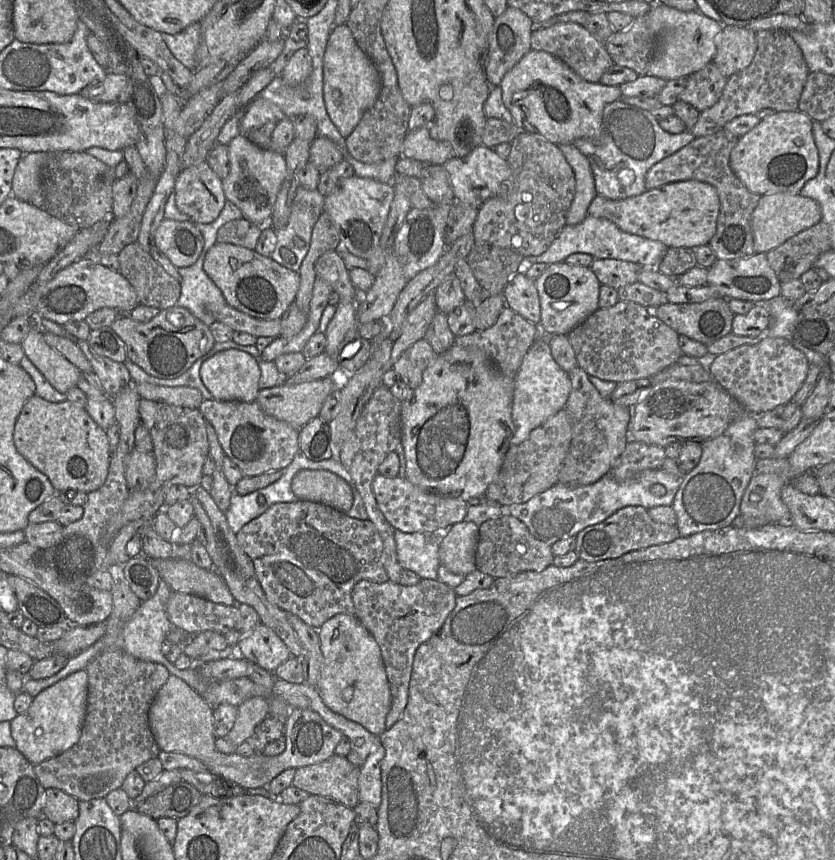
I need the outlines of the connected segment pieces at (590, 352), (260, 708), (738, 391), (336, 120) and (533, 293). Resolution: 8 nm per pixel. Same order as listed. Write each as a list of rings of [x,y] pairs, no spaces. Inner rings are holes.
[[[629,301],[598,309],[568,335],[578,367],[589,376],[615,383],[651,378],[682,356],[679,334],[649,308]]]
[[[260,696],[251,697],[238,706],[234,726],[224,738],[235,745],[240,745],[248,741],[256,726],[268,716],[268,700]]]
[[[763,336],[755,344],[736,347],[708,360],[713,381],[755,415],[792,401],[805,381],[809,365],[806,356],[787,339],[769,336]]]
[[[335,26],[328,37],[323,59],[323,99],[327,113],[342,137],[349,136],[381,91],[379,72],[355,41],[350,28]]]
[[[518,272],[508,281],[502,294],[505,297],[507,307],[529,322],[539,325],[541,310],[535,280]]]

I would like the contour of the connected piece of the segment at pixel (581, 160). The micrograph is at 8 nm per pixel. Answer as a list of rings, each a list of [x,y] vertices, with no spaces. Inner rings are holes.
[[[574,144],[558,146],[575,177],[575,194],[567,213],[566,225],[576,225],[589,215],[589,205],[597,196],[594,177],[588,158]]]

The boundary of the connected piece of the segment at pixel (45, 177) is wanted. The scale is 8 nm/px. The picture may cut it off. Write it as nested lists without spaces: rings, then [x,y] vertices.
[[[82,152],[49,154],[42,168],[41,205],[36,206],[78,229],[88,228],[111,217],[114,169]]]

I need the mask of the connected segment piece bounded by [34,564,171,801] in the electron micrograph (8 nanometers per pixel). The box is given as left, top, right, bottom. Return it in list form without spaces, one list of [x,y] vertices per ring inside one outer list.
[[[111,564],[108,570],[114,580],[113,609],[105,620],[105,634],[99,639],[105,647],[85,668],[88,692],[81,736],[67,751],[34,765],[45,789],[63,790],[78,801],[105,798],[122,786],[130,772],[161,752],[149,727],[148,711],[171,674],[162,664],[137,659],[124,651],[123,628],[142,601],[124,579],[121,566]]]

